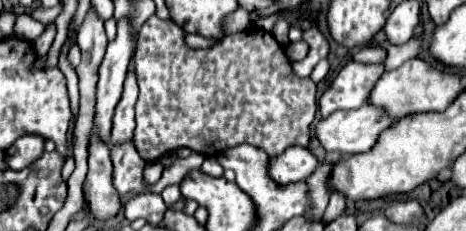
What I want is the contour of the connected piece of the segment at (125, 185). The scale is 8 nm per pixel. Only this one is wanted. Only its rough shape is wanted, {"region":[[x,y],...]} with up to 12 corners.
{"region":[[134,143],[112,147],[114,189],[156,191],[164,185],[144,187],[144,161]]}

